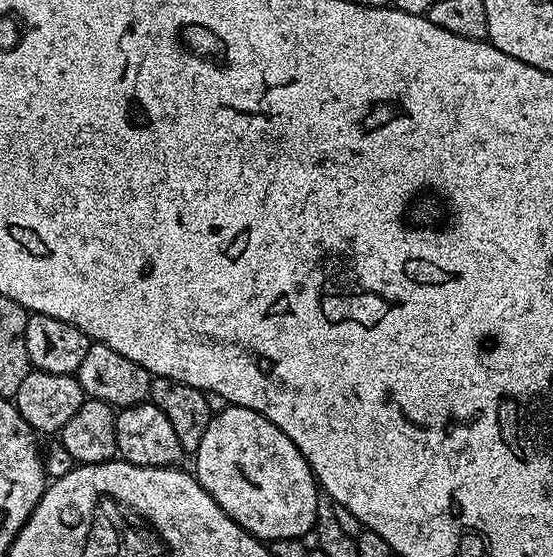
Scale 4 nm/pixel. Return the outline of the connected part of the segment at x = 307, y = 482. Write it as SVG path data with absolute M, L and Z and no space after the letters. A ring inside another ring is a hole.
M230 405L214 415L195 452L195 474L199 485L211 493L213 500L256 539L272 541L283 537L300 539L317 525L319 484L309 462L267 417L255 409Z

